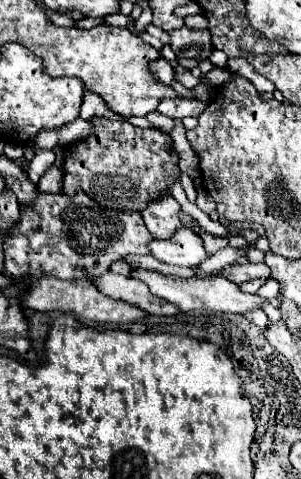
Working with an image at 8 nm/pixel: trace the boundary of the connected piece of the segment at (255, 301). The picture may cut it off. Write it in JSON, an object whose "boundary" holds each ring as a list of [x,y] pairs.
{"boundary":[[[131,266],[129,272],[131,278],[141,280],[149,286],[149,290],[159,296],[161,300],[177,306],[179,310],[187,312],[187,310],[197,310],[197,308],[205,308],[205,310],[219,310],[219,312],[235,312],[235,314],[245,314],[247,310],[253,308],[261,308],[261,304],[265,302],[263,298],[259,298],[257,294],[245,294],[239,290],[237,284],[225,280],[223,276],[207,276],[207,278],[175,278],[175,276],[163,276],[161,272],[155,270],[145,270],[145,268],[135,268]]]}

